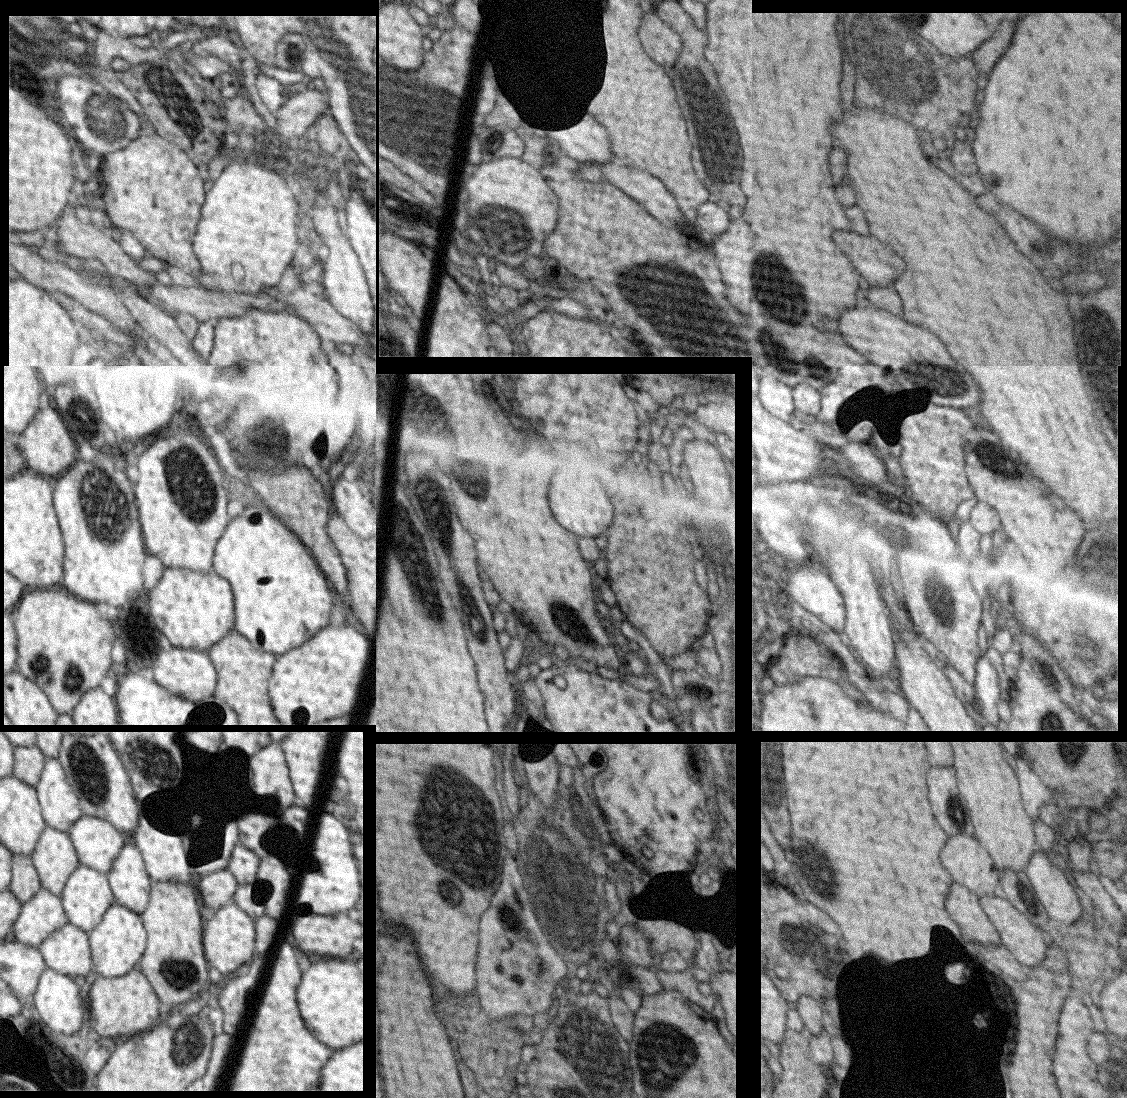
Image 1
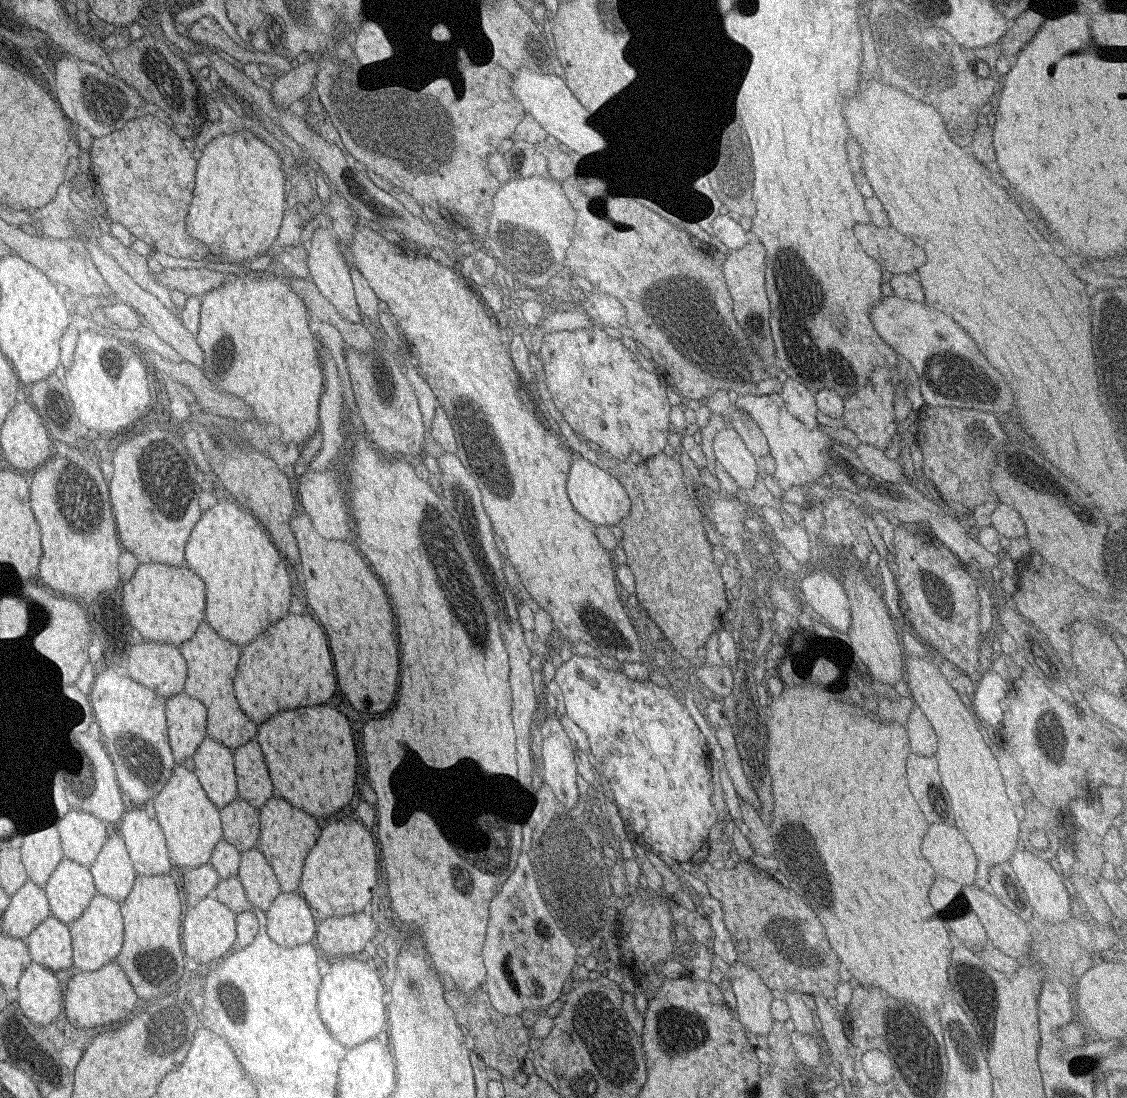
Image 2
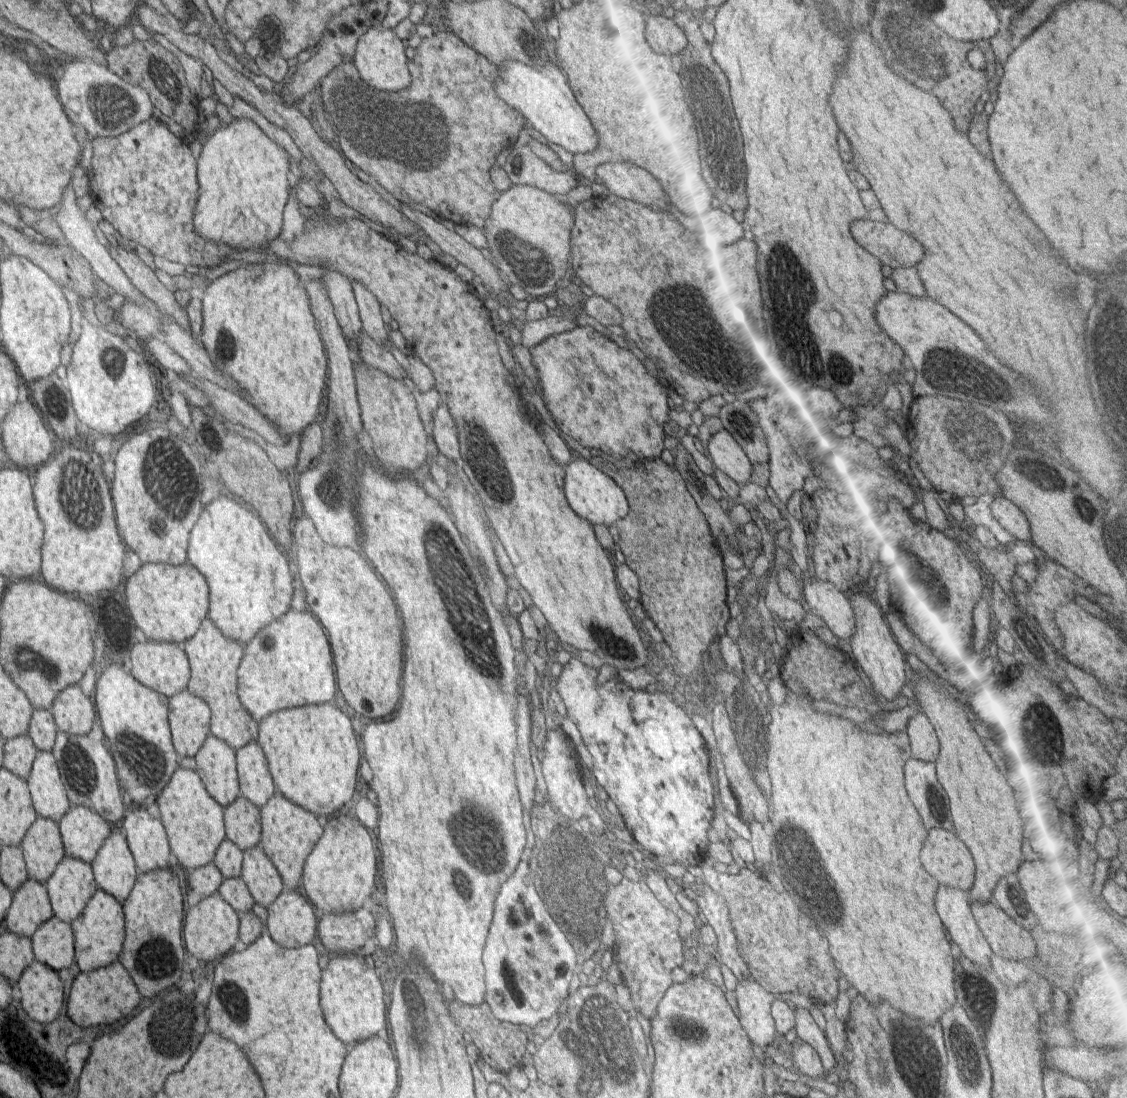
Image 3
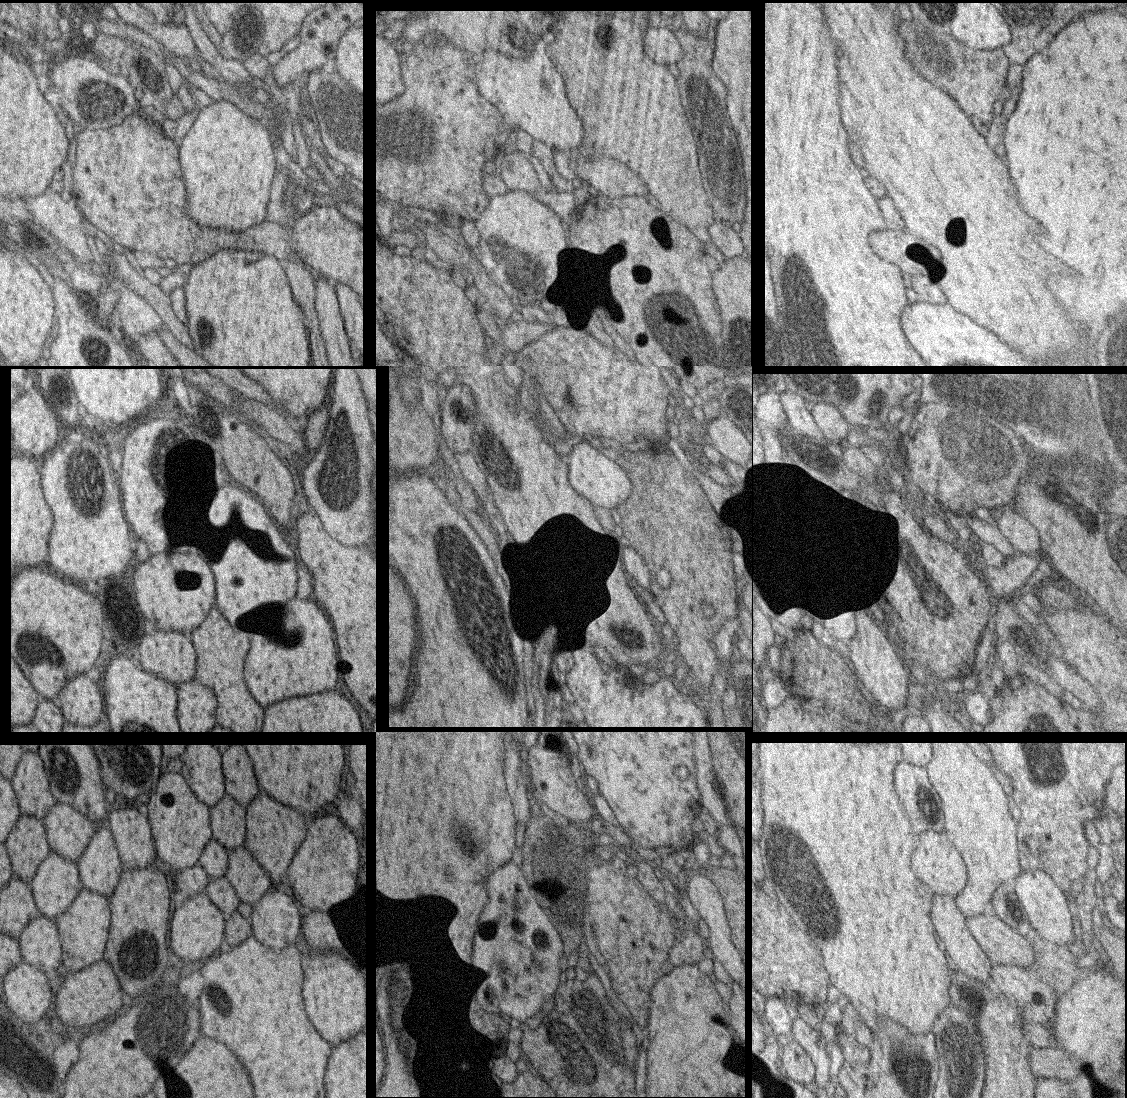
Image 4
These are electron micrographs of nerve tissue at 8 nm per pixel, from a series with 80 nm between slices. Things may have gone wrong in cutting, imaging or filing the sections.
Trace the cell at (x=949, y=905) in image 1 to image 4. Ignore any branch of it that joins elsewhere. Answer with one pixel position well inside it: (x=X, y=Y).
(x=950, y=922)

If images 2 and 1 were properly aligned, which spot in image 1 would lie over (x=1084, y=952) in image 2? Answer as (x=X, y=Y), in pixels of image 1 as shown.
(x=1101, y=963)

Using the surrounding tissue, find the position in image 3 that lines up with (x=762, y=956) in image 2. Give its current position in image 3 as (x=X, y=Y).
(x=765, y=962)

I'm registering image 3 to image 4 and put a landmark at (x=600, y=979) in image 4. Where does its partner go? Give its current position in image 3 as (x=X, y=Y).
(x=610, y=987)

